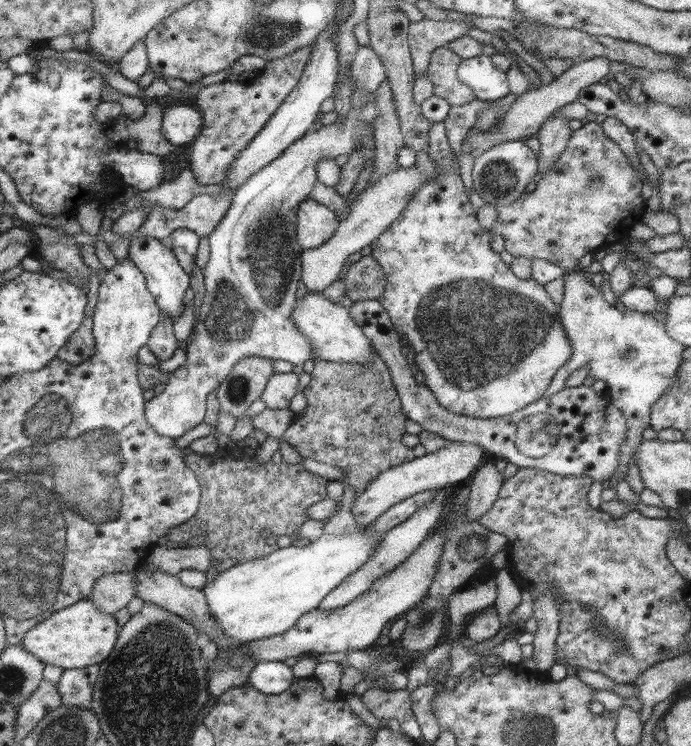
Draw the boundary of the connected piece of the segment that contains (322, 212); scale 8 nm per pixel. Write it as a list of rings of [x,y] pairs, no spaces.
[[[310,198],[303,200],[296,211],[296,236],[303,250],[315,249],[332,238],[339,227],[338,215],[327,205]]]

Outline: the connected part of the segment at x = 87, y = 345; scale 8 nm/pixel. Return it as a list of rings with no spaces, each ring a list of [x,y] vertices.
[[[86,317],[83,320],[83,324],[79,327],[79,330],[77,330],[75,334],[71,336],[69,342],[61,348],[58,358],[73,365],[90,359],[96,352],[92,327],[93,318]]]

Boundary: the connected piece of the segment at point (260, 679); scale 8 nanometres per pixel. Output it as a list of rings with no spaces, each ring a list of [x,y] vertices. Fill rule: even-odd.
[[[285,662],[256,663],[248,684],[268,695],[282,694],[295,681],[293,670]]]

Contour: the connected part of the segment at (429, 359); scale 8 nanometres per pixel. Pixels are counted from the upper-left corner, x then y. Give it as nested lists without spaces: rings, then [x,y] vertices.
[[[442,121],[431,123],[427,153],[439,166],[438,177],[434,177],[423,188],[419,188],[417,194],[407,204],[403,214],[371,244],[371,257],[381,266],[386,279],[385,289],[377,298],[377,301],[383,304],[386,314],[389,314],[392,324],[395,325],[395,329],[404,334],[406,339],[401,340],[401,343],[407,344],[409,348],[414,350],[415,364],[426,377],[423,384],[435,394],[436,400],[440,402],[442,408],[454,415],[470,416],[474,419],[504,419],[504,417],[514,415],[517,411],[522,411],[528,405],[543,398],[548,388],[551,387],[556,373],[571,360],[573,346],[560,318],[561,306],[550,298],[545,286],[532,279],[520,280],[512,272],[512,269],[508,268],[504,261],[500,259],[500,254],[496,254],[490,248],[490,234],[484,228],[478,226],[474,208],[472,208],[472,204],[468,200],[468,194],[464,192],[464,184],[460,180],[456,155],[450,148],[448,141],[446,125]]]

